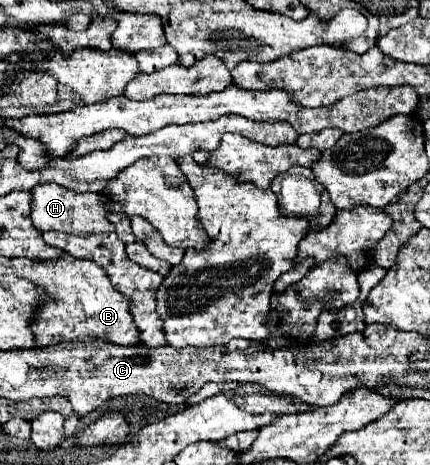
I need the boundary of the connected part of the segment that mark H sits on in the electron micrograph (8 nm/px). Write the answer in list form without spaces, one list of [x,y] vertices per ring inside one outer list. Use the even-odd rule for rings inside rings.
[[[40,184],[32,190],[32,222],[40,232],[54,230],[56,232],[72,232],[72,234],[94,234],[94,232],[112,232],[114,224],[106,218],[106,206],[100,200],[100,194],[94,192],[72,192],[68,188],[60,188],[58,184]]]

